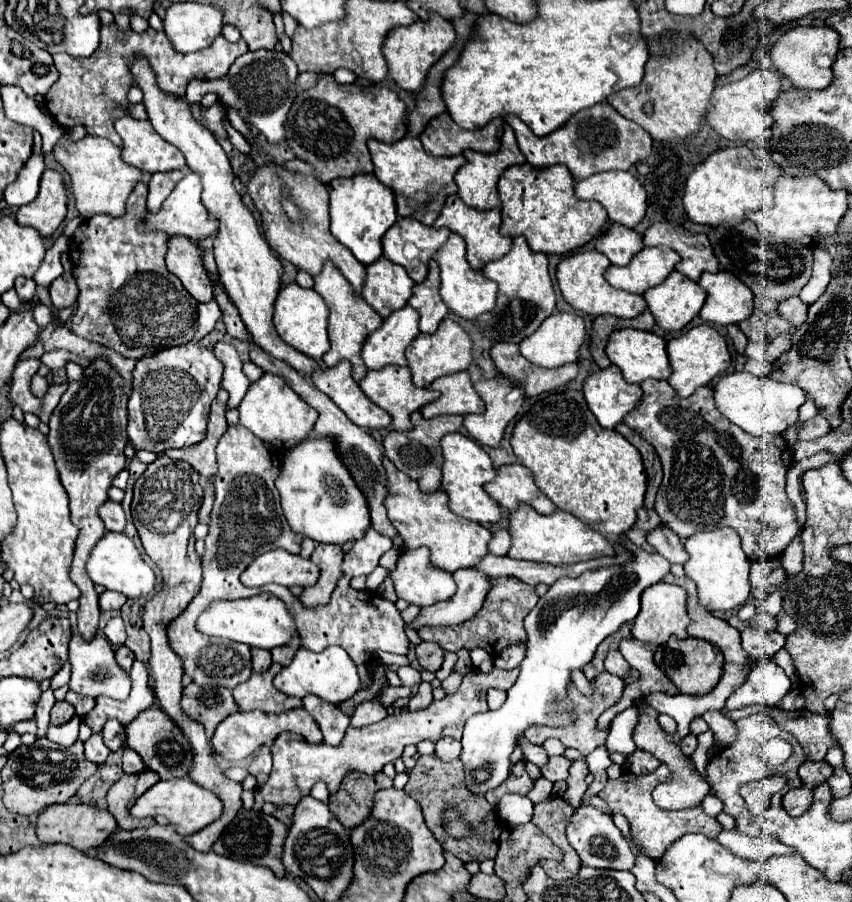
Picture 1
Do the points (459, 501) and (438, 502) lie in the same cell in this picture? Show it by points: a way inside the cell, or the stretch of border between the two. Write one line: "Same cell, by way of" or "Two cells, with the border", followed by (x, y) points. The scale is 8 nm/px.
Two cells, with the border (441, 489), (448, 493), (452, 512), (472, 520), (472, 522), (479, 522), (481, 525), (489, 526)

